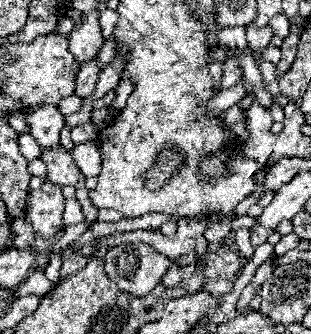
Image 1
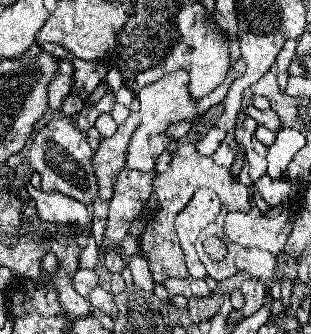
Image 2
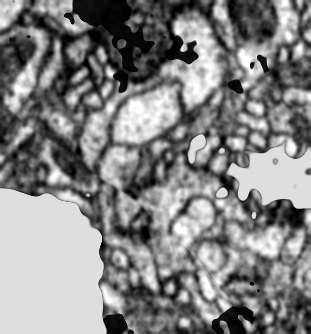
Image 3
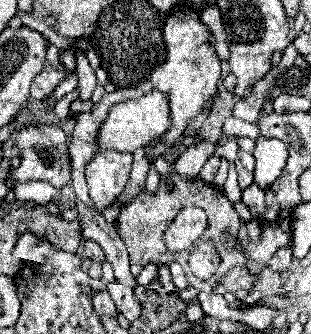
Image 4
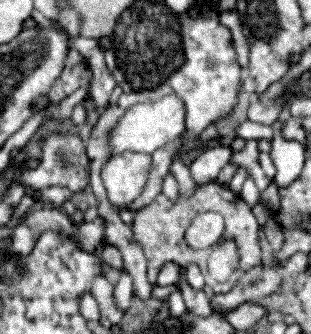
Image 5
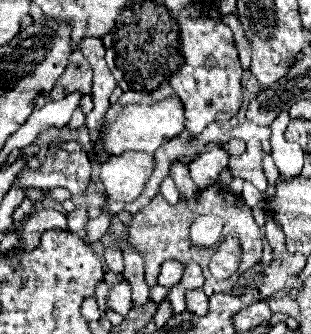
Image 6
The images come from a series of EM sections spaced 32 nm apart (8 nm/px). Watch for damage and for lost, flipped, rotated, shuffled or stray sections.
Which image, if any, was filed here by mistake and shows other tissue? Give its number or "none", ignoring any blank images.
1

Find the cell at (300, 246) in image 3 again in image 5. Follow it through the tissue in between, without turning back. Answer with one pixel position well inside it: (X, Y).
(260, 281)

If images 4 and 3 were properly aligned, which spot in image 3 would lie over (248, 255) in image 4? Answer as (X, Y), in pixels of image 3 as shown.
(257, 249)

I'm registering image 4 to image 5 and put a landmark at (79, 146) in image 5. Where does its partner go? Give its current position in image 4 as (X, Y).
(61, 144)

